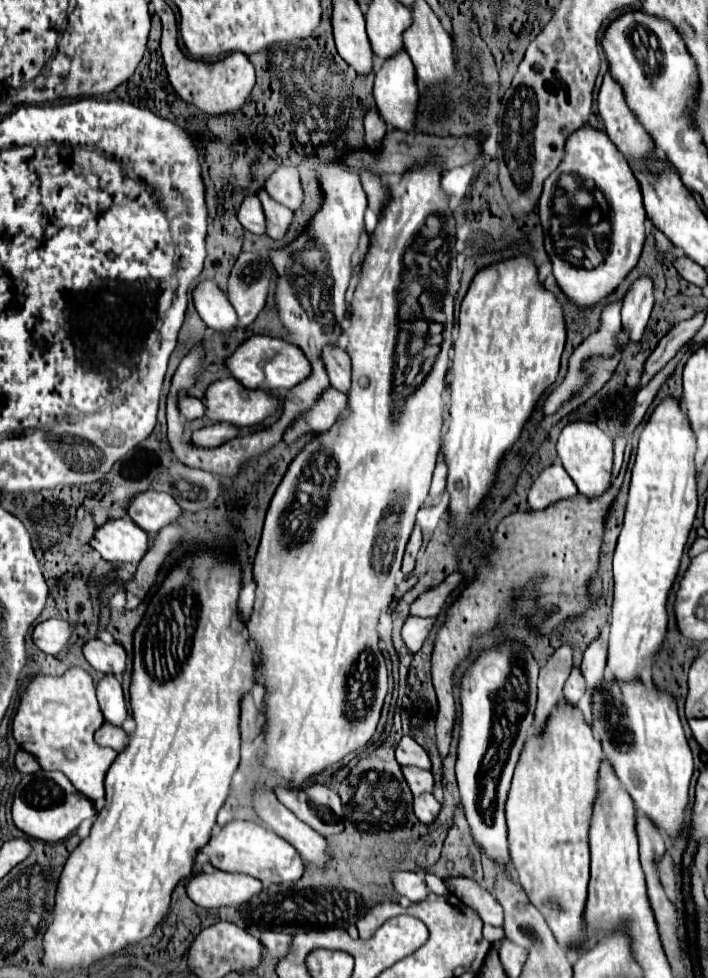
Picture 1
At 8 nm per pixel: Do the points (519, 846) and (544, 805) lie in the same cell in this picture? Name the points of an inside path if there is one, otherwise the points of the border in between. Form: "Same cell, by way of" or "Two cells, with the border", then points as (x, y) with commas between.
Same cell, by way of (518, 836)

